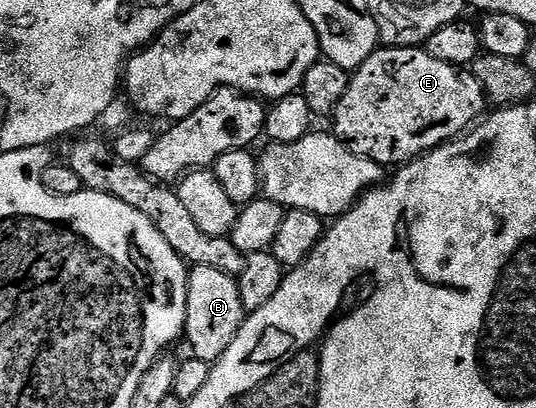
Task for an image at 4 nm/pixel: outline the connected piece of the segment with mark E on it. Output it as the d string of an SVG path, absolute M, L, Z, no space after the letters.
M383 45L352 74L348 91L333 112L333 131L358 155L365 155L384 165L402 165L419 158L420 155L426 155L442 143L458 139L461 133L466 132L488 110L488 107L487 92L483 90L479 78L470 70L441 61L430 55L422 46Z

